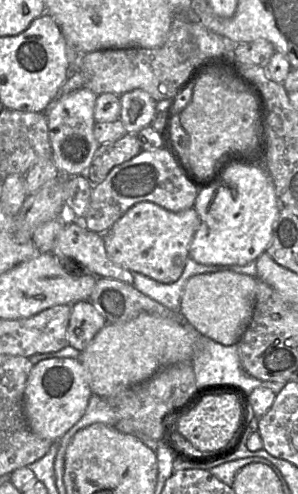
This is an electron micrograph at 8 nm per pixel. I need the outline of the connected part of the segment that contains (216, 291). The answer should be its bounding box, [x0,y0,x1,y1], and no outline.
[180,270,256,346]

